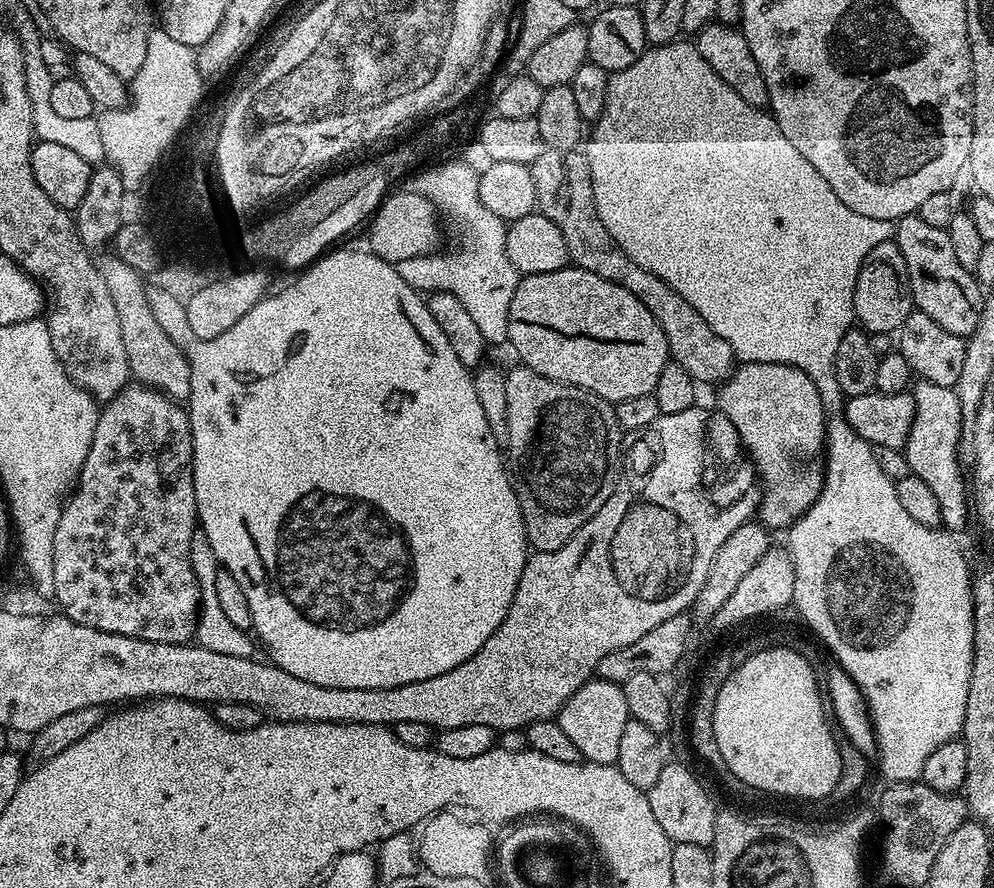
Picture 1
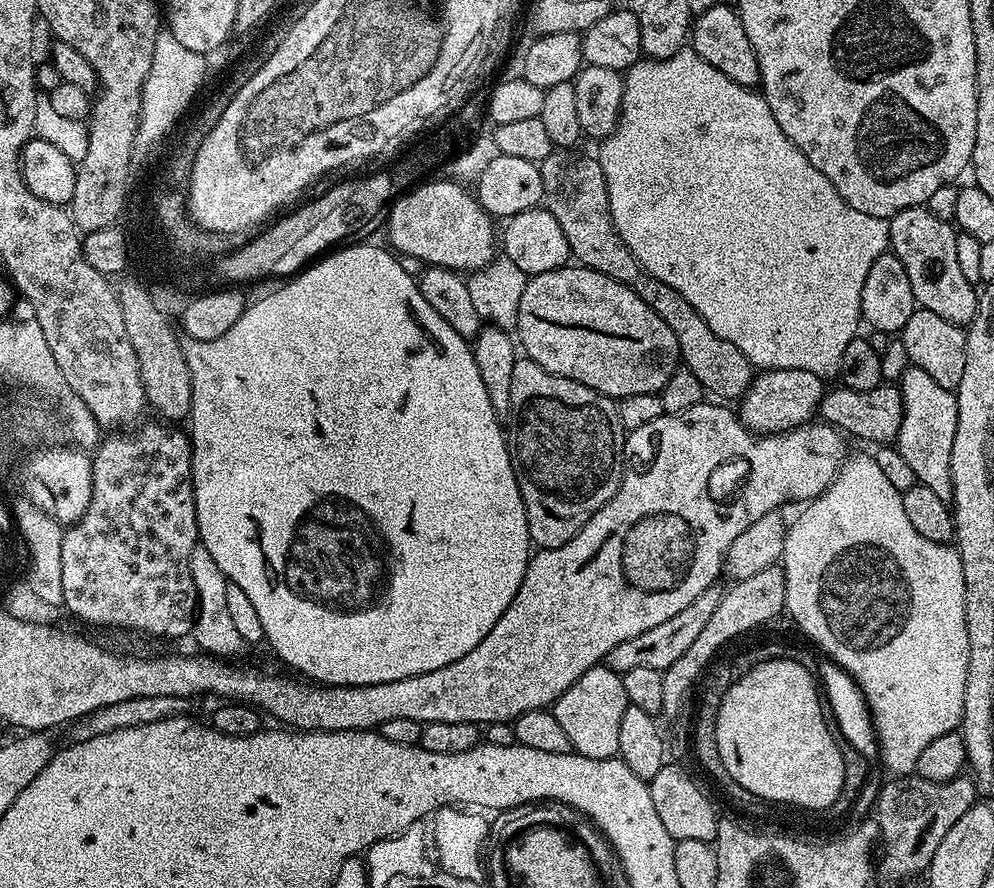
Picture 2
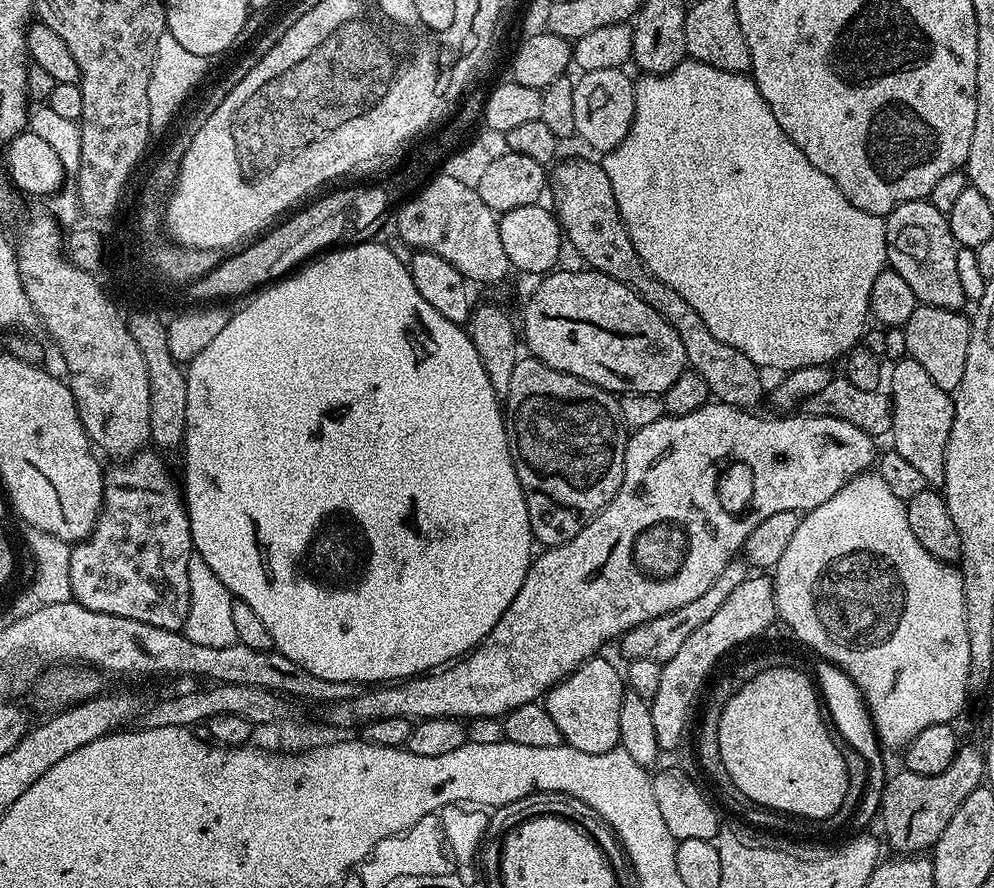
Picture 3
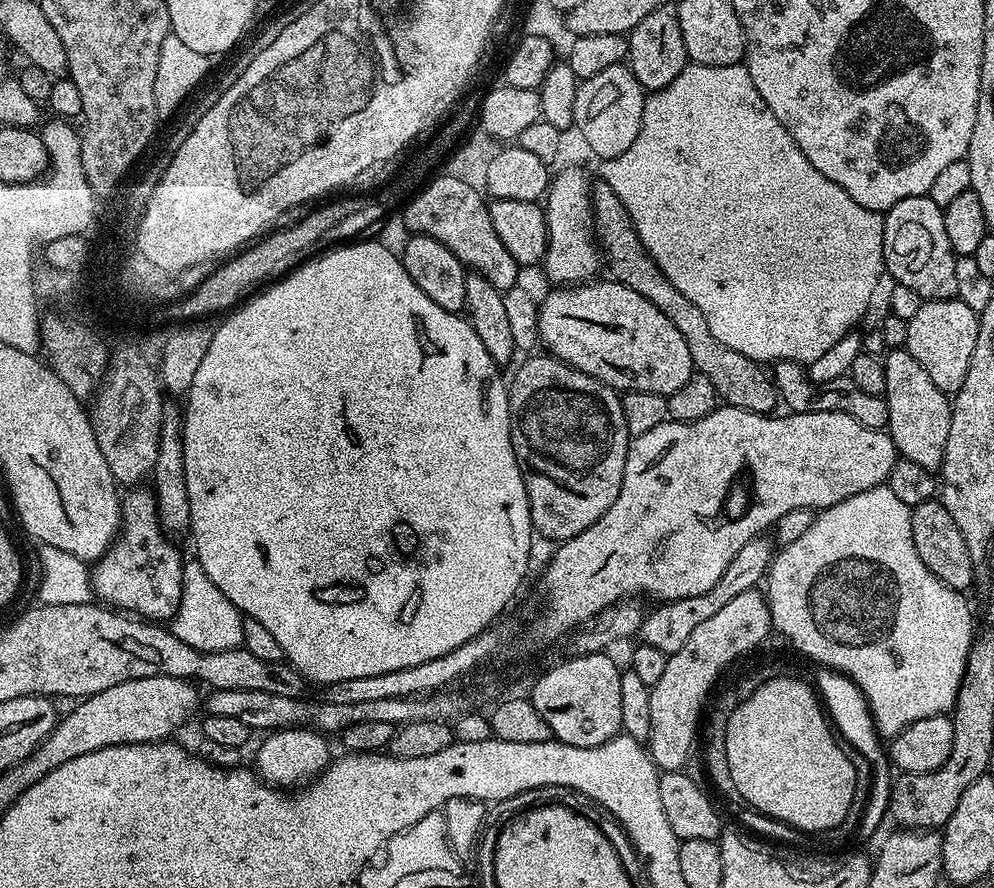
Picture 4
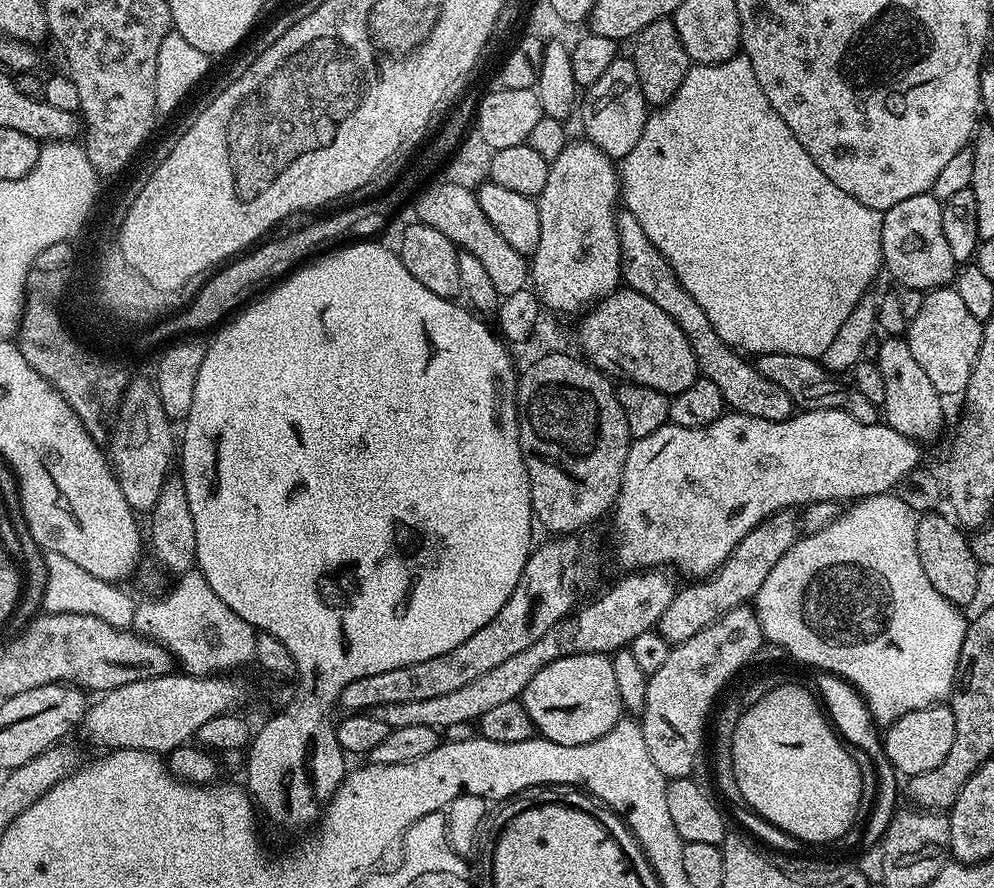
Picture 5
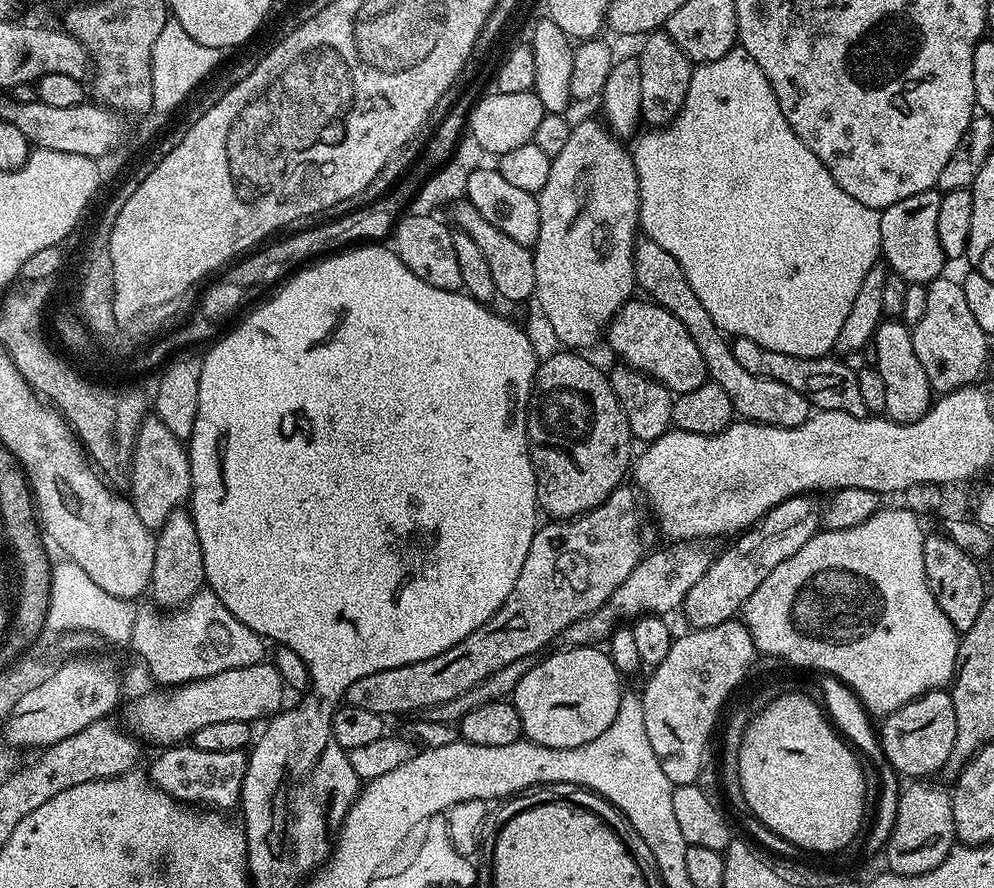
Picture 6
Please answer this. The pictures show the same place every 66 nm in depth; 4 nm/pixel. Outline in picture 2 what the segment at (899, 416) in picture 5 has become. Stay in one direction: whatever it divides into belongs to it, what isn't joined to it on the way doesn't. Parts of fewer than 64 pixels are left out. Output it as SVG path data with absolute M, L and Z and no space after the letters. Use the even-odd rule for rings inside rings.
M909 366L900 375L898 387L902 394L904 417L894 447L914 470L918 483L927 486L938 498L951 501L950 449L954 446L954 430L958 430L958 402L953 389L938 386L926 370Z

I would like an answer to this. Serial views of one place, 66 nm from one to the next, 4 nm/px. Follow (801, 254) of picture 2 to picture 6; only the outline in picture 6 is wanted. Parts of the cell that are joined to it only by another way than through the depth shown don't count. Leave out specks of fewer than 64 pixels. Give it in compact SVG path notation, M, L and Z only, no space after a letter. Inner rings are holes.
M739 46L732 48L722 58L714 62L696 64L692 69L690 90L686 90L686 102L682 102L682 110L672 119L671 124L662 128L645 131L645 136L631 149L634 170L638 174L638 190L640 191L640 223L643 235L647 239L658 242L662 250L674 254L678 266L682 266L682 274L686 274L686 282L694 289L694 294L706 306L710 318L714 318L721 332L729 337L750 338L758 342L758 346L766 346L766 350L778 350L778 354L790 354L798 358L824 358L836 346L838 333L842 331L842 322L846 322L846 314L850 314L850 306L862 286L862 278L866 278L870 266L881 259L880 251L880 212L870 206L862 206L858 198L850 198L834 178L830 178L830 170L814 158L814 154L790 130L790 122L786 122L786 114L782 114L782 106L778 106L778 98L766 82L766 74L758 70L758 66Z

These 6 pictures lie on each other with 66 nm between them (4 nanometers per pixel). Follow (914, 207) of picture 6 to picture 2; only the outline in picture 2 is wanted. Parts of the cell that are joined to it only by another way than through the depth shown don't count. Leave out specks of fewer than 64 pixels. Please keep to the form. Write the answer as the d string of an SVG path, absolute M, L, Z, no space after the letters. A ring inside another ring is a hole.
M924 206L902 210L891 217L888 226L890 252L905 267L917 305L934 310L934 314L950 322L967 326L976 317L978 292L958 266L957 235L957 229L949 221L934 218Z

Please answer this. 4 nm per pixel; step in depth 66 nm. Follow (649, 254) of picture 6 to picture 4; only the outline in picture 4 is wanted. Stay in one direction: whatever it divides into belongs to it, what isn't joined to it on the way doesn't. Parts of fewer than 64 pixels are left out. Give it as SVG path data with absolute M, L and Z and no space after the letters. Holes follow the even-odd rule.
M603 182L593 183L590 188L590 199L592 201L592 219L594 221L594 232L598 237L598 243L602 249L603 259L606 261L606 268L610 271L611 279L617 280L619 284L630 286L646 302L654 302L674 327L678 334L686 341L686 347L690 349L690 358L695 371L706 374L714 385L717 397L727 407L741 408L751 412L771 413L775 404L778 404L778 393L775 384L772 383L771 375L764 372L757 361L746 358L746 354L738 354L738 350L730 350L730 346L722 346L718 338L710 330L706 317L658 270L654 258L648 256L648 252L642 246L638 238L638 230L634 230L634 222L630 222L630 214L626 214L626 206L618 202L618 194L610 190L610 186Z

